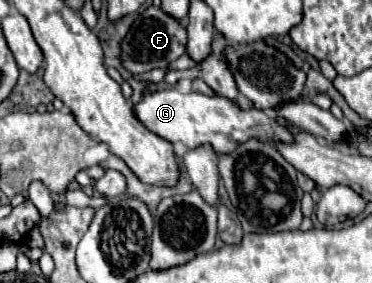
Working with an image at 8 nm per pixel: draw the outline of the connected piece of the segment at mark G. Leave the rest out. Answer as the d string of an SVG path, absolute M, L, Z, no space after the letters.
M176 88L156 90L142 96L142 100L134 106L134 112L148 130L172 144L182 142L190 150L210 144L216 154L230 154L238 148L238 144L250 138L264 142L294 142L292 130L274 120L274 116L268 116L264 110L258 108L242 110L238 104L222 96L206 96L196 92L182 94Z

